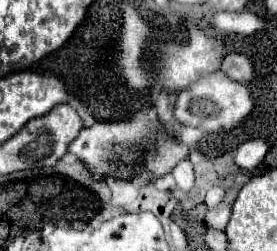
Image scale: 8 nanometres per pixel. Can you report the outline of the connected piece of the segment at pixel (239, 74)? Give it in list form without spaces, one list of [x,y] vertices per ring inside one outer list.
[[[226,55],[224,61],[222,61],[222,69],[224,73],[228,73],[232,79],[236,81],[242,81],[242,83],[248,83],[252,77],[254,77],[254,69],[252,69],[252,63],[248,61],[248,57],[244,55]]]

